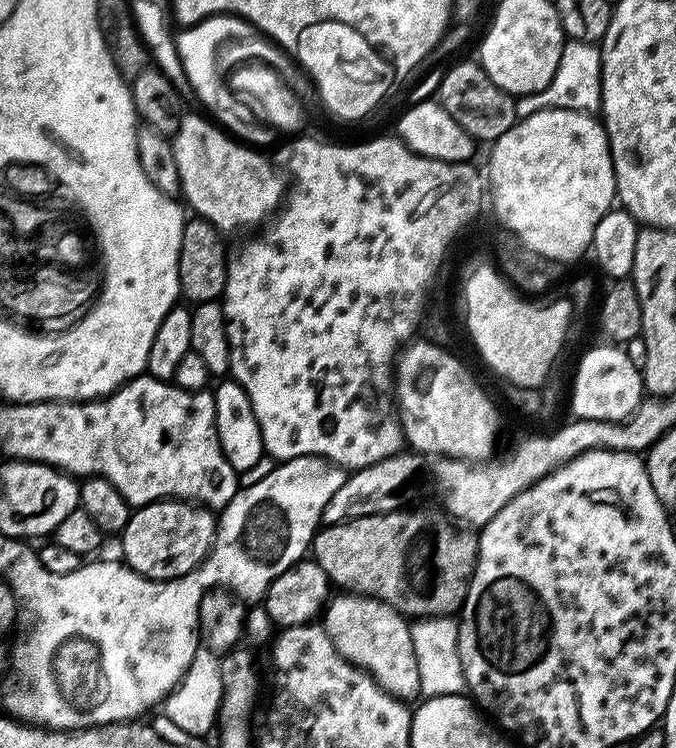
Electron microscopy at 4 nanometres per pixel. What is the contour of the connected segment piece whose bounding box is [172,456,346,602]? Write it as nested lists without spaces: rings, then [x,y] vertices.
[[[299,456],[272,467],[276,468],[270,469],[261,480],[237,490],[232,501],[219,513],[216,540],[206,559],[190,574],[172,580],[176,596],[205,596],[212,588],[227,588],[245,602],[260,602],[270,590],[270,582],[274,582],[278,574],[286,574],[286,570],[305,559],[312,537],[321,527],[326,502],[334,498],[334,490],[342,486],[345,469],[322,456]]]

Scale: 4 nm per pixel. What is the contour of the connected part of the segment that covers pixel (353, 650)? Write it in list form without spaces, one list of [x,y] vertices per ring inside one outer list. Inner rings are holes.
[[[363,594],[333,595],[322,613],[324,629],[330,634],[336,649],[352,664],[369,672],[385,690],[401,700],[419,697],[418,658],[412,641],[409,621],[384,600]]]

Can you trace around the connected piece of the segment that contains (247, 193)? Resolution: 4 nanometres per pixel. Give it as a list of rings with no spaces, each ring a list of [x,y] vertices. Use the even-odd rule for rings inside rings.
[[[181,115],[176,134],[171,137],[183,203],[189,209],[192,207],[199,219],[213,224],[221,234],[263,225],[285,199],[285,177],[278,168],[276,173],[275,166],[260,153],[263,151],[233,138],[211,119],[188,115]]]

